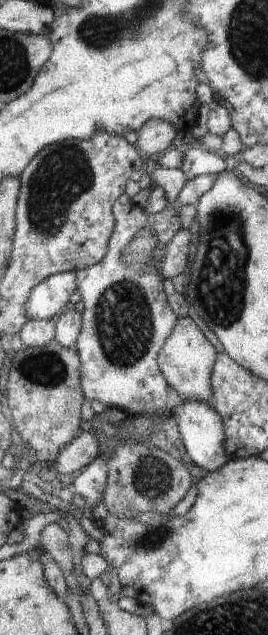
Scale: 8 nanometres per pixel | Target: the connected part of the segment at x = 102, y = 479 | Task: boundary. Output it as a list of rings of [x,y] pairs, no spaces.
[[[99,454],[84,470],[66,482],[73,492],[78,492],[86,500],[92,509],[98,501],[103,500],[108,469],[106,459]]]

